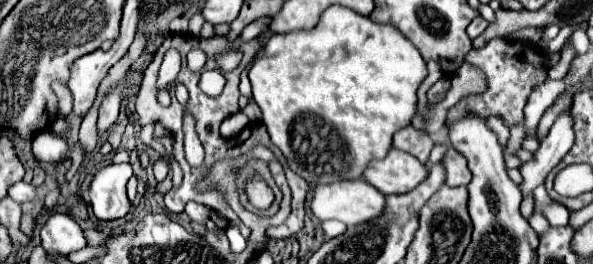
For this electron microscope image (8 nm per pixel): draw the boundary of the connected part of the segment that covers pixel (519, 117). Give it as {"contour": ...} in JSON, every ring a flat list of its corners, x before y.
{"contour":[[491,39,481,49,471,49,465,57,467,63,479,67,485,71,489,89,481,95,471,95,459,101,455,107,449,109,445,123,455,123,455,119,463,119,463,115,479,115,483,119,489,119,491,115,501,117,507,127,517,125,523,121,523,107,527,105,527,99,531,91,543,83,547,77,547,65,545,65,545,53,539,51,533,43,521,43,521,41,509,41,509,39]]}

